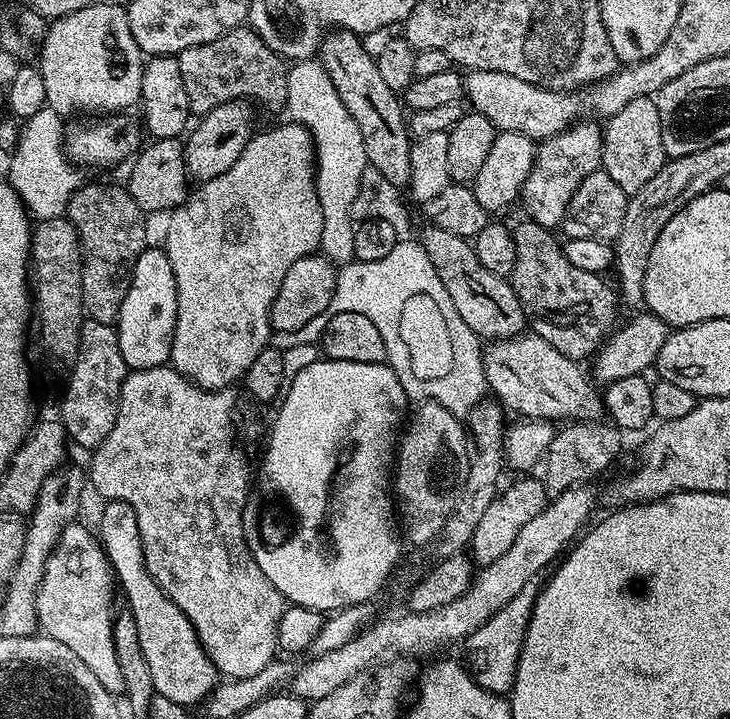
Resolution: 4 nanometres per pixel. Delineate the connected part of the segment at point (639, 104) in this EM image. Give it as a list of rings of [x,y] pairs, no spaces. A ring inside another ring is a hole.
[[[651,96],[634,98],[634,102],[622,106],[603,125],[604,149],[602,150],[602,171],[610,174],[626,193],[642,190],[658,170],[662,170],[664,147],[662,146],[662,118],[658,118],[658,106]]]

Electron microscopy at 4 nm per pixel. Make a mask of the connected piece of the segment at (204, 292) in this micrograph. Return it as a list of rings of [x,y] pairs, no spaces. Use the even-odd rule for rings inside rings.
[[[287,122],[277,128],[268,128],[265,132],[257,131],[247,142],[246,146],[238,154],[238,162],[226,170],[226,174],[218,174],[218,178],[205,180],[200,188],[191,193],[183,204],[171,209],[168,220],[168,237],[162,241],[170,258],[170,266],[174,270],[174,282],[176,283],[176,297],[178,298],[178,314],[174,326],[174,342],[172,343],[171,367],[181,372],[188,380],[200,388],[209,390],[228,390],[232,383],[239,381],[250,370],[254,358],[262,354],[264,348],[269,347],[271,336],[274,336],[272,326],[272,303],[282,286],[282,278],[286,278],[286,270],[298,258],[313,255],[320,247],[322,238],[322,206],[316,197],[316,146],[312,143],[312,136],[302,124]]]

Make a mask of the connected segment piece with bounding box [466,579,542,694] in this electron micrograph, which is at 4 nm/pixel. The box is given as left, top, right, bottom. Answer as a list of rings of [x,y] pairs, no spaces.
[[[539,579],[526,582],[522,590],[510,599],[510,602],[502,606],[484,625],[467,638],[468,660],[466,659],[466,667],[478,682],[478,686],[482,686],[487,692],[511,693],[512,683],[516,677],[518,658],[522,654],[522,642],[541,587]]]

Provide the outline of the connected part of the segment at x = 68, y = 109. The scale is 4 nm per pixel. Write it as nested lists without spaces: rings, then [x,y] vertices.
[[[98,2],[74,14],[51,21],[48,33],[40,47],[38,67],[42,82],[46,86],[46,105],[61,118],[68,118],[75,112],[120,112],[123,108],[137,107],[142,94],[142,70],[145,53],[140,51],[134,34],[130,34],[127,11],[116,4]]]

